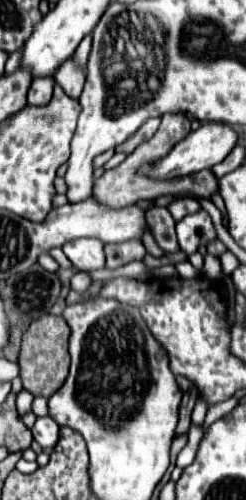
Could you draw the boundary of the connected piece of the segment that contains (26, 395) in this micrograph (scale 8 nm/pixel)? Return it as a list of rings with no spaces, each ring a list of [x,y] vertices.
[[[21,389],[21,393],[17,395],[17,409],[21,415],[31,411],[31,401],[33,401],[33,395],[27,389]]]

